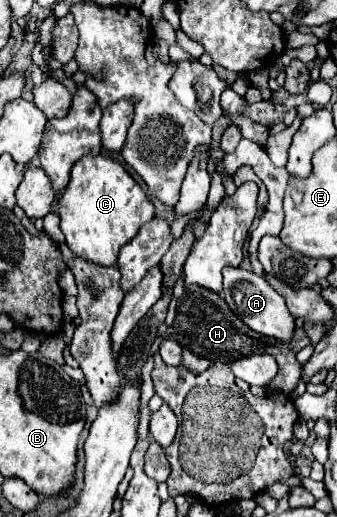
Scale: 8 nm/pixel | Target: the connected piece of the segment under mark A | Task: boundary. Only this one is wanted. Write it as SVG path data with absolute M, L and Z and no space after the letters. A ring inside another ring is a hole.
M225 266L223 268L223 298L229 304L229 308L255 332L263 336L277 338L281 342L289 342L293 328L295 328L295 318L285 306L285 298L269 286L269 282L261 276L257 276L251 270L245 270L241 266Z

